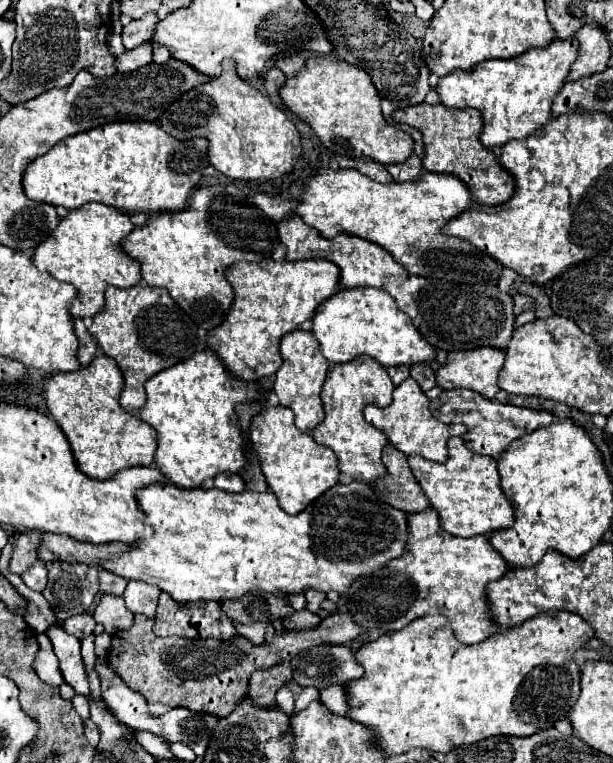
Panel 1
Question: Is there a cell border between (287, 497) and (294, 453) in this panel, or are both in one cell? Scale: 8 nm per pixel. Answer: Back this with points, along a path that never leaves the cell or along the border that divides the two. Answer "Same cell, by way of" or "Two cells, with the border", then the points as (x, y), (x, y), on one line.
Same cell, by way of (284, 499)

